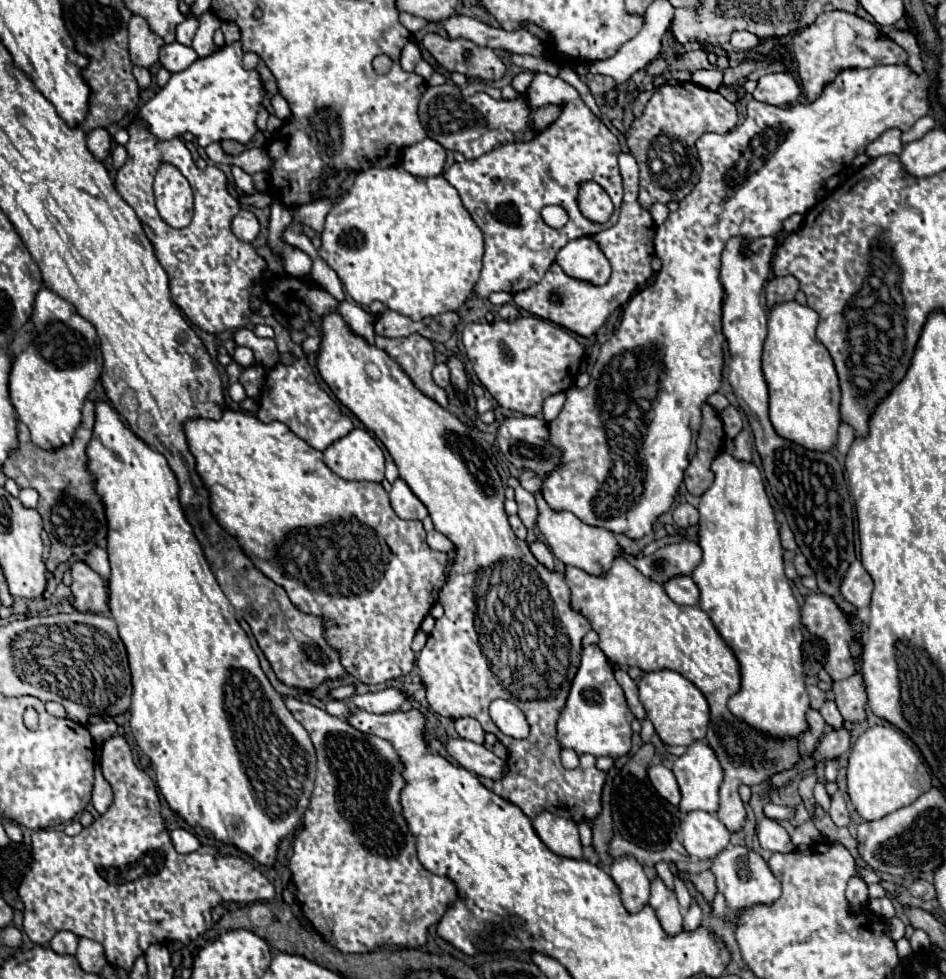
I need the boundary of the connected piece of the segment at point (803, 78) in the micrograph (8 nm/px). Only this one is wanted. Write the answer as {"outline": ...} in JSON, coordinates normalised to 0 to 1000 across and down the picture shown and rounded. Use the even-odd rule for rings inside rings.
{"outline":[[[871,12],[860,25],[839,35],[833,43],[833,51],[844,67],[844,80],[854,96],[854,102],[863,102],[869,90],[894,69],[920,69],[924,65],[956,65],[958,53],[945,41],[930,41],[928,29],[922,22],[907,18],[896,12]]]}

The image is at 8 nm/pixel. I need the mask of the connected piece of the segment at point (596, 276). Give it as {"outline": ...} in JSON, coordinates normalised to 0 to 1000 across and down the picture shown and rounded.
{"outline":[[[624,241],[598,249],[590,257],[588,268],[600,282],[611,286],[619,286],[626,290],[641,290],[645,284],[645,268],[634,255],[632,247],[628,247]]]}

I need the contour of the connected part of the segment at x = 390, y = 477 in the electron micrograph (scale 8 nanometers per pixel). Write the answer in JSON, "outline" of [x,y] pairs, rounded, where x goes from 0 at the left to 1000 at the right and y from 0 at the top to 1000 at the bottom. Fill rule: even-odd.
{"outline":[[[394,444],[394,446],[396,447],[399,454],[402,456],[402,458],[404,459],[404,461],[406,463],[406,467],[407,467],[407,483],[406,483],[406,485],[407,485],[407,488],[414,494],[422,487],[421,478],[420,478],[419,474],[416,473],[414,467],[412,466],[411,462],[409,461],[409,459],[402,451],[402,449],[396,444]]]}

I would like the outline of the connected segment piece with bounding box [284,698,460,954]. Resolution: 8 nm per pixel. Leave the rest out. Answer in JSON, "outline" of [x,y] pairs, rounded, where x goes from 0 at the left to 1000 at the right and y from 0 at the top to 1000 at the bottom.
{"outline":[[[300,713],[300,717],[309,731],[328,750],[336,772],[332,809],[321,831],[321,846],[311,858],[311,872],[307,876],[309,901],[315,911],[319,934],[342,956],[342,960],[359,972],[383,974],[412,964],[429,968],[448,966],[452,960],[452,948],[463,944],[486,915],[476,897],[452,891],[442,878],[440,858],[425,834],[421,817],[429,797],[425,797],[425,776],[421,776],[416,762],[400,752],[378,748],[368,735],[355,733],[330,719],[311,713]]]}

